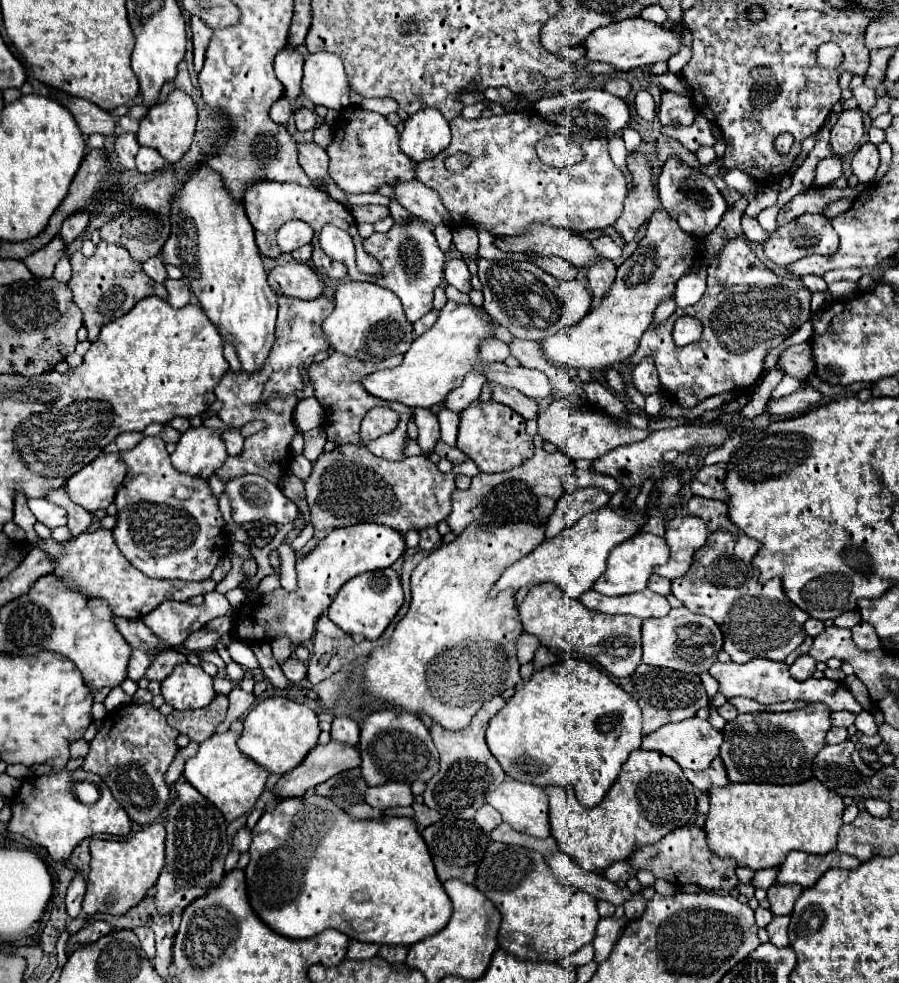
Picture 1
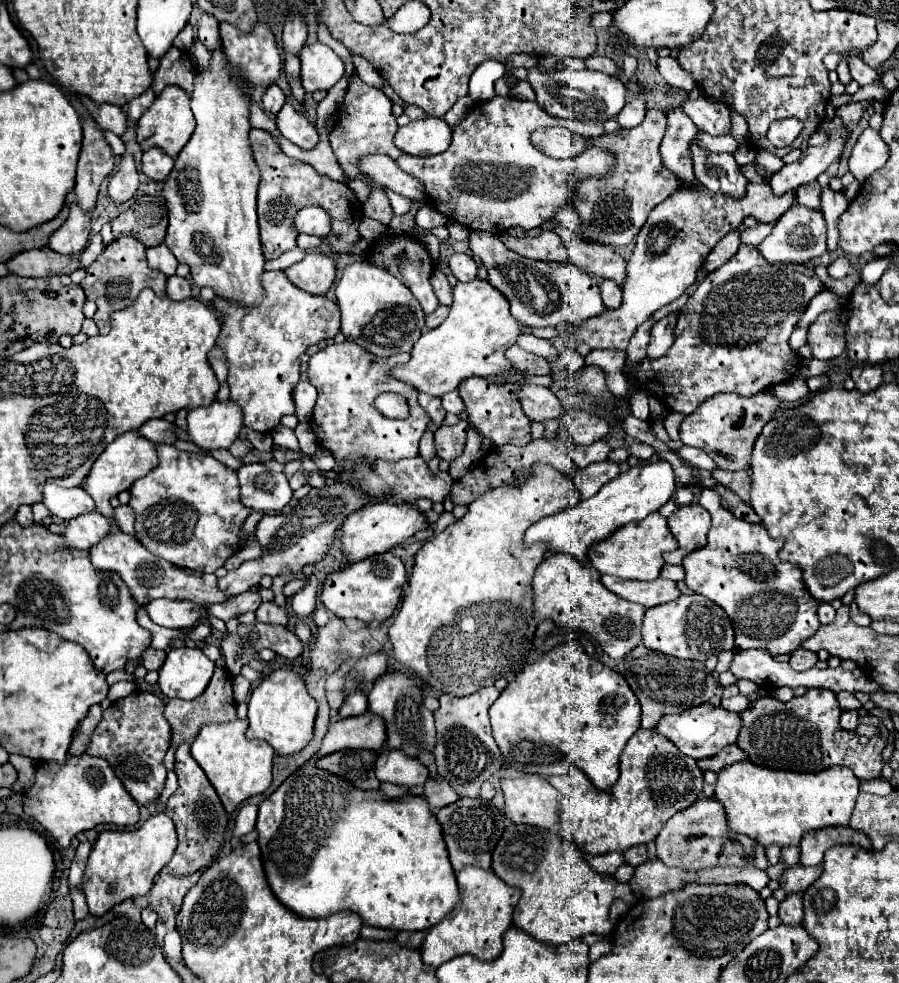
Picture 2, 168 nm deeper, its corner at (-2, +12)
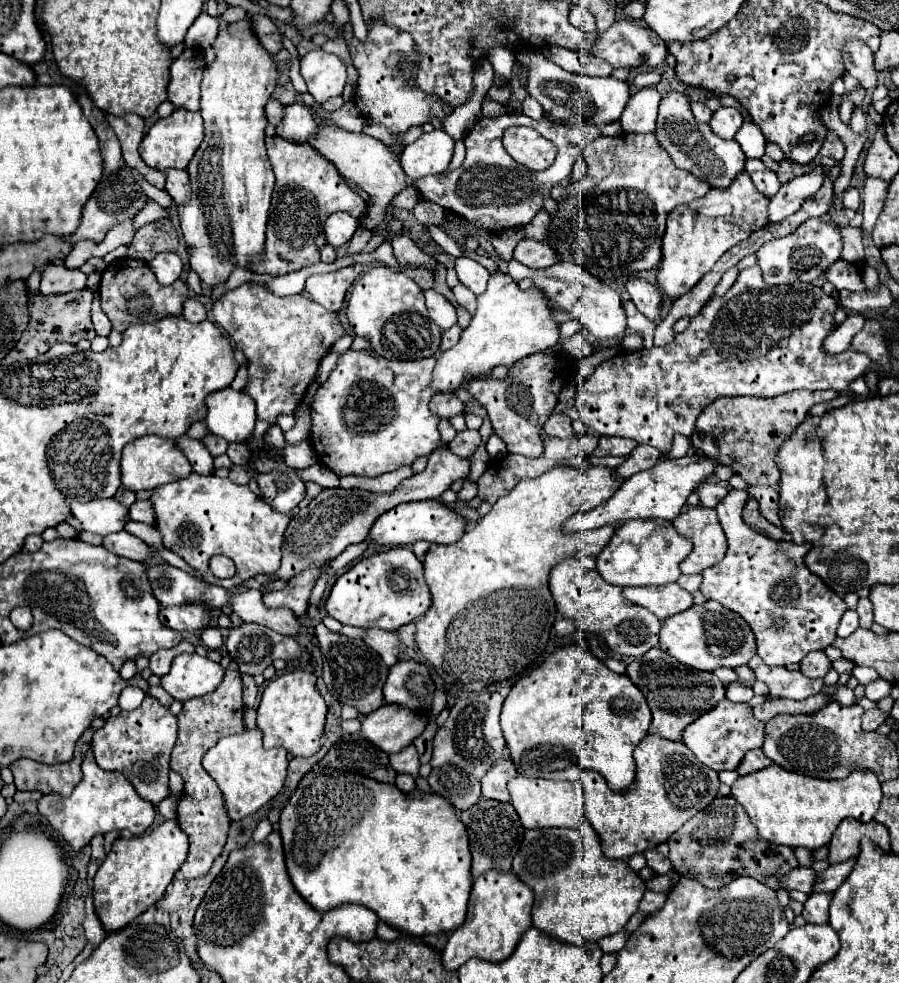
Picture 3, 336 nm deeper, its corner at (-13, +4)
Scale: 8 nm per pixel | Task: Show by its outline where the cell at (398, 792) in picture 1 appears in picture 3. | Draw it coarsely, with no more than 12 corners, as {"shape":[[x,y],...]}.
{"shape":[[414,746],[390,754],[398,774],[418,778],[418,752]]}

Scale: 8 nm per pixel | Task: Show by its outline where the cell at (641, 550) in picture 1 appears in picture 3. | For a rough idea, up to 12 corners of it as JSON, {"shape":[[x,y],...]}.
{"shape":[[630,520],[596,558],[616,586],[664,586],[692,552],[672,522]]}

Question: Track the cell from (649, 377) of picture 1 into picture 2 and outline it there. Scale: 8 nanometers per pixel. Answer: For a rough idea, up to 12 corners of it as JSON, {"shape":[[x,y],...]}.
{"shape":[[679,312],[653,324],[649,358],[663,356],[673,344]]}

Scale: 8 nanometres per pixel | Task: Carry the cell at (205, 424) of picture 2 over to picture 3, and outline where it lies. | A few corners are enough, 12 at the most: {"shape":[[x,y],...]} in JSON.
{"shape":[[224,388],[206,398],[210,434],[246,442],[256,408],[246,392]]}

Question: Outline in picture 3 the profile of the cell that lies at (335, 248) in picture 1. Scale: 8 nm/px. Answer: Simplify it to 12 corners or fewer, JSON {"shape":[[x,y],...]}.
{"shape":[[424,290],[430,318],[442,330],[456,324],[456,310],[442,294]]}

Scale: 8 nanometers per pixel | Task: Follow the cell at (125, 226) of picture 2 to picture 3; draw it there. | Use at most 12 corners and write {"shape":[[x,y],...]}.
{"shape":[[168,218],[142,226],[128,256],[150,262],[176,252],[178,232]]}

